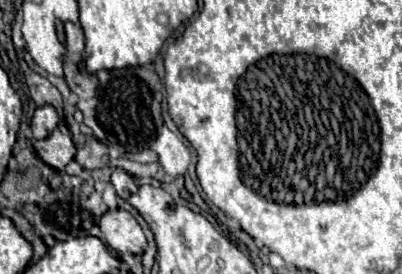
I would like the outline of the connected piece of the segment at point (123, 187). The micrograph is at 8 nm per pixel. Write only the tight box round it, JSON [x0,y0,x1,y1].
[112,169,138,199]

